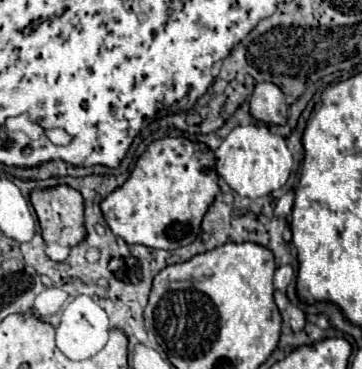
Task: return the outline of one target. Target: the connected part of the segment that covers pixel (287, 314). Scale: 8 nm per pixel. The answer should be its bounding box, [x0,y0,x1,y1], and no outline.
[275,291,305,333]

